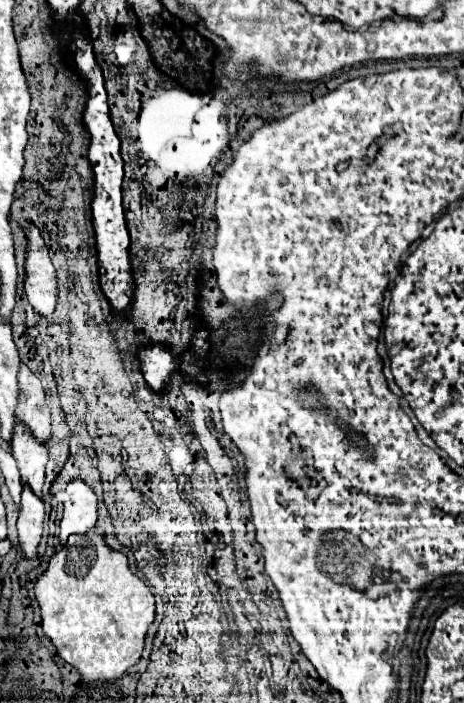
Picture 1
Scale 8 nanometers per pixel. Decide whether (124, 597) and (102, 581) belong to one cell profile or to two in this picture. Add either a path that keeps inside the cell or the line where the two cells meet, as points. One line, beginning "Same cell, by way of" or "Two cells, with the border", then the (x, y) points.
Same cell, by way of (112, 592)

